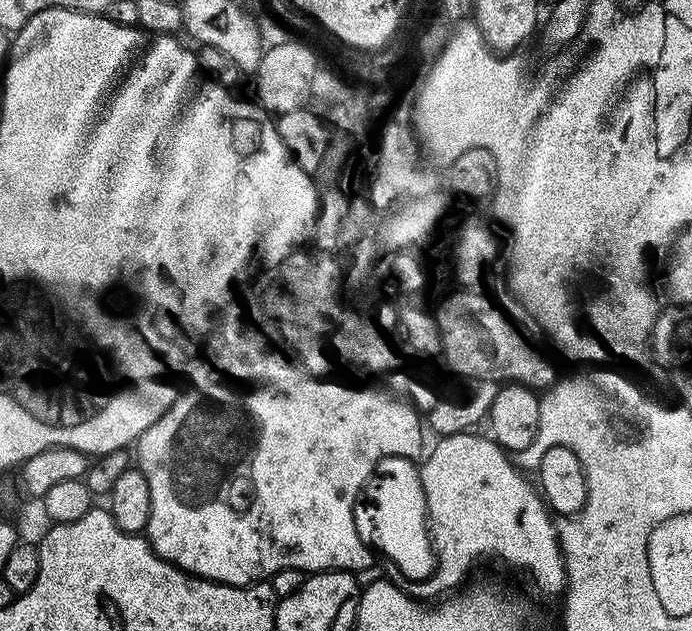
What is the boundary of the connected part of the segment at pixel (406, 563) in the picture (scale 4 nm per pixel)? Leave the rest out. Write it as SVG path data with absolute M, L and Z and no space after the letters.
M387 456L372 467L356 496L354 506L354 526L358 536L369 548L379 550L390 558L399 572L416 584L426 581L436 570L436 550L432 544L424 485L417 463L404 456Z

